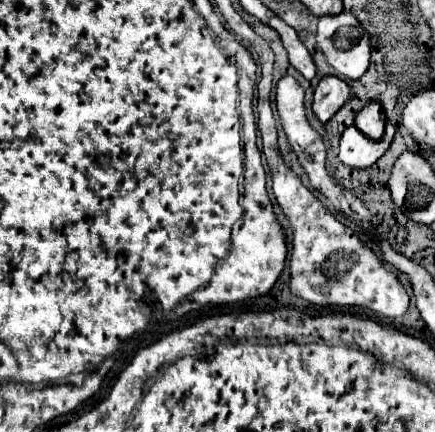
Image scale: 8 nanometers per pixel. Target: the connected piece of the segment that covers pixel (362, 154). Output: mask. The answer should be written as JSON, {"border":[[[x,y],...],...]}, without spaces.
{"border":[[[386,124],[384,136],[380,140],[372,140],[372,138],[364,136],[356,126],[350,126],[350,128],[344,130],[344,134],[340,138],[338,158],[346,166],[368,168],[388,150],[388,146],[394,138],[394,132],[396,132],[396,128],[392,124]]]}

